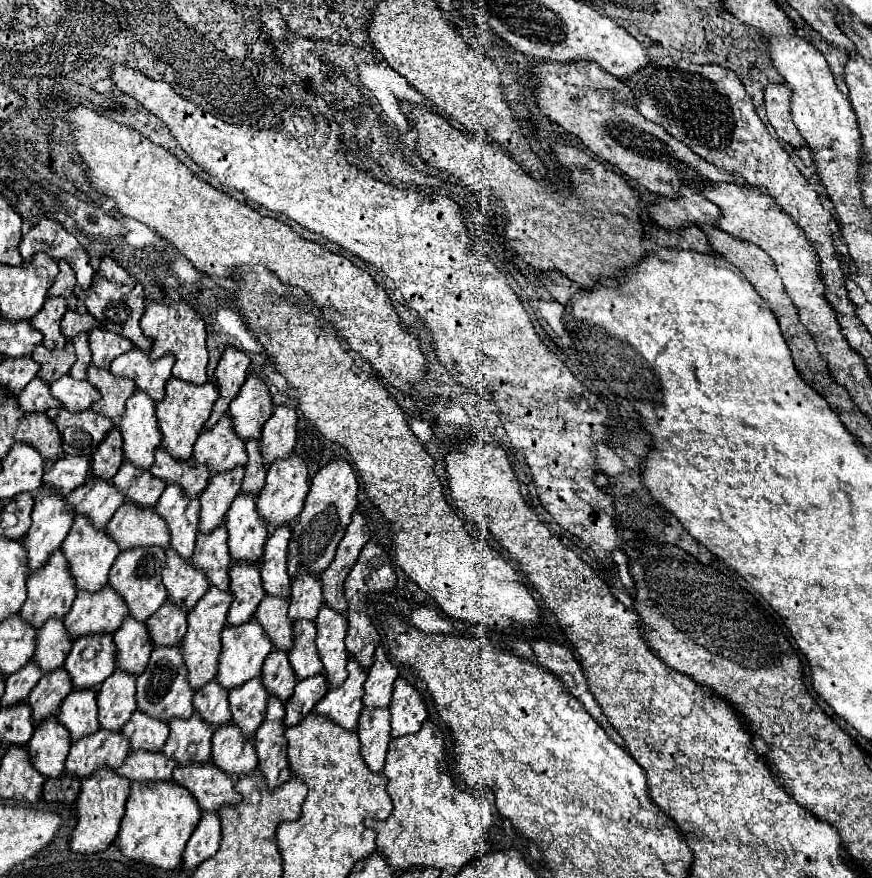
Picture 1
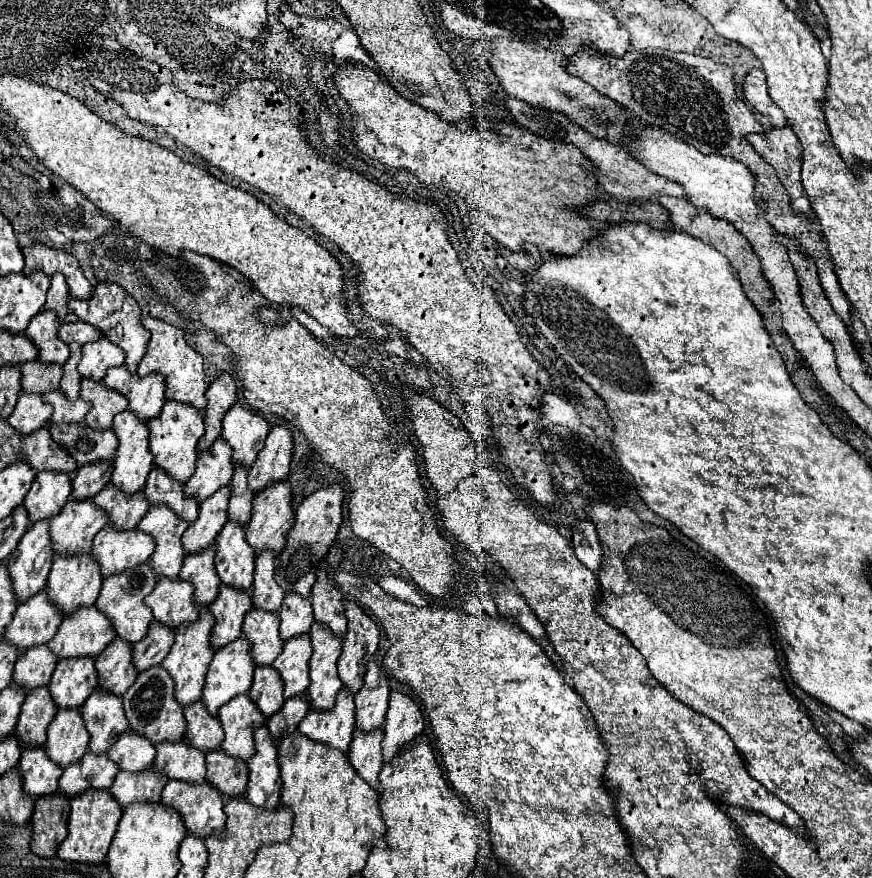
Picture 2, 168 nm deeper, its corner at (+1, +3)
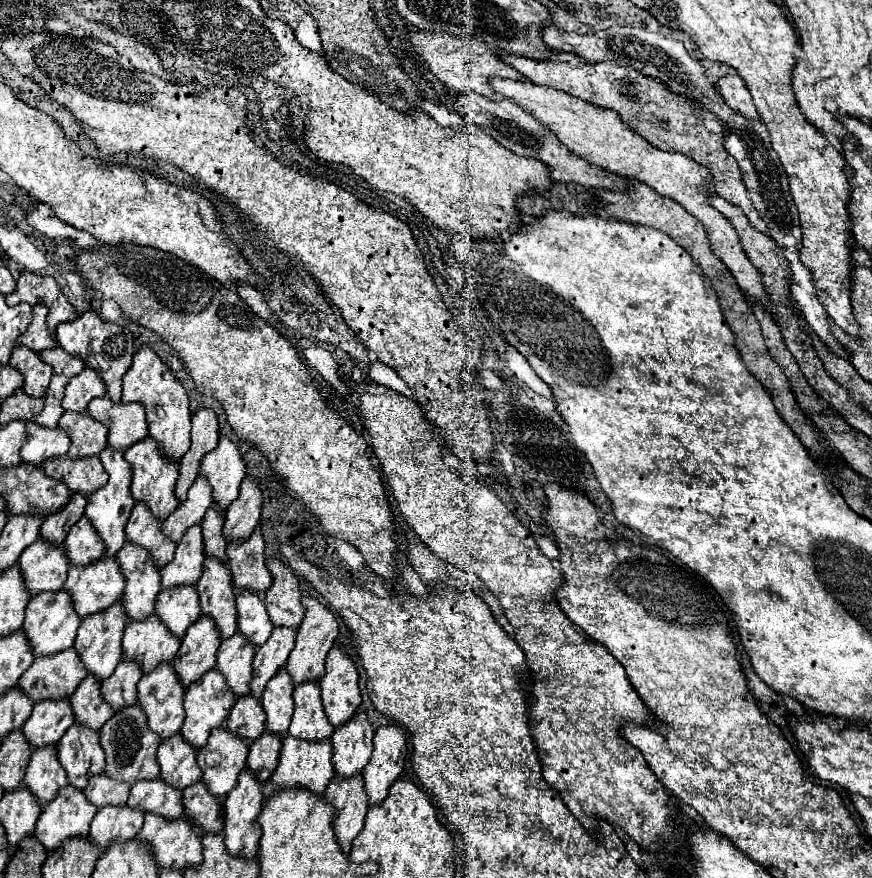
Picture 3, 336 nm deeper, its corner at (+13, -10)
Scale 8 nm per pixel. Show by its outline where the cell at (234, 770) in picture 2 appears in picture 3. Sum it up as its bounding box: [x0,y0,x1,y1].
[182,783,224,833]

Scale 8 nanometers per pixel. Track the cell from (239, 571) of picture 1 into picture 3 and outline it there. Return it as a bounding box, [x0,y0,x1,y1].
[172,615,220,687]

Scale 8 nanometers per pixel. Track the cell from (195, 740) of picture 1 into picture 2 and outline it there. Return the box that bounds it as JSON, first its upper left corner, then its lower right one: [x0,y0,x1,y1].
[154,738,206,782]

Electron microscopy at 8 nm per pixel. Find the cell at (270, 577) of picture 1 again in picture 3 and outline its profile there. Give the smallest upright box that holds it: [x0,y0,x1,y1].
[236,591,274,647]

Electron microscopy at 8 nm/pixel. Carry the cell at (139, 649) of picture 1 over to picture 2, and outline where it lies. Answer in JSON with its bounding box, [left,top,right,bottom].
[96,638,138,696]

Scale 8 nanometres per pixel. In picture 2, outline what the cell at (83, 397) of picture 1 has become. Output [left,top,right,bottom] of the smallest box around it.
[42,390,90,422]

